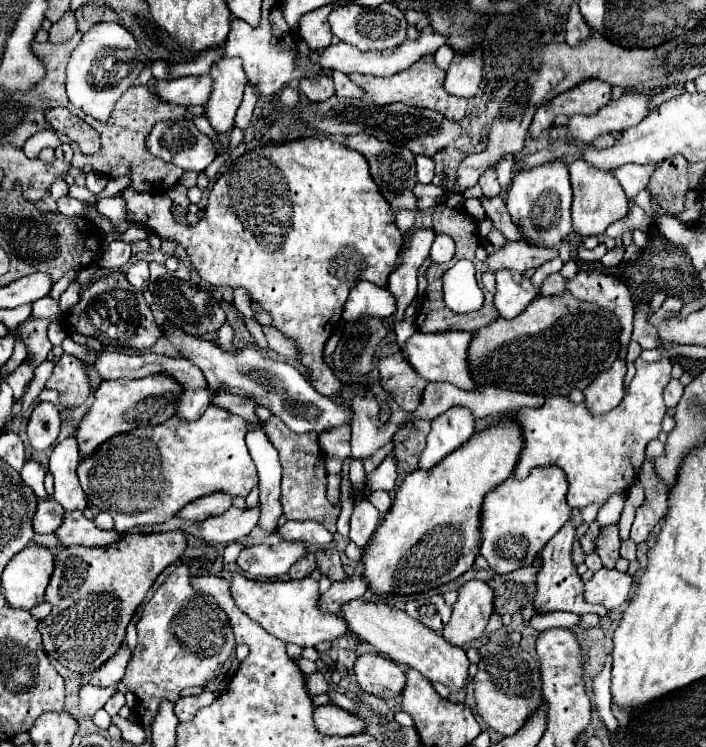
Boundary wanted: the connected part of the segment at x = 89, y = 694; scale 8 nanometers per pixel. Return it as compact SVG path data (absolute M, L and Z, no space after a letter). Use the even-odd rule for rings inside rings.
M91 684L81 686L81 690L79 690L79 712L83 714L83 718L91 718L99 708L103 708L103 704L115 692L117 692L117 686L113 686L113 688L95 688Z

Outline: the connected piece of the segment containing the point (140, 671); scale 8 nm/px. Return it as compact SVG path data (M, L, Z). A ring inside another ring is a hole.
M187 564L177 566L165 578L165 582L157 588L153 598L145 604L143 616L137 622L137 636L139 636L139 642L137 642L137 648L133 652L131 662L127 664L127 674L123 678L123 684L133 688L133 694L137 698L135 716L139 718L139 722L143 726L153 724L163 700L177 702L179 692L183 688L207 686L211 680L215 680L219 676L221 666L227 662L227 658L231 656L231 652L235 648L235 638L233 638L227 614L217 606L217 602L213 598L197 594L189 586L189 568L187 568Z

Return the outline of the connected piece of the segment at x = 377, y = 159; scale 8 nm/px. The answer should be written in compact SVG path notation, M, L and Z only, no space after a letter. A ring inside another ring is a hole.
M365 132L347 136L347 148L357 150L359 154L365 156L365 160L369 162L369 170L371 170L375 184L379 186L381 194L385 196L385 200L391 204L393 210L399 210L399 208L413 210L413 202L417 202L417 198L413 198L411 190L413 190L417 178L415 178L415 156L409 150L405 150L401 146L393 146L391 142L377 140Z

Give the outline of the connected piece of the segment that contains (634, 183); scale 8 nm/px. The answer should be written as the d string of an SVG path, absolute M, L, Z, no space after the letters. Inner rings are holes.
M627 164L627 166L621 166L619 170L613 170L611 174L619 180L619 184L623 186L625 194L627 194L627 200L633 202L637 192L641 192L647 182L649 182L649 174L653 174L657 164L649 164L649 166L637 166L637 164Z

